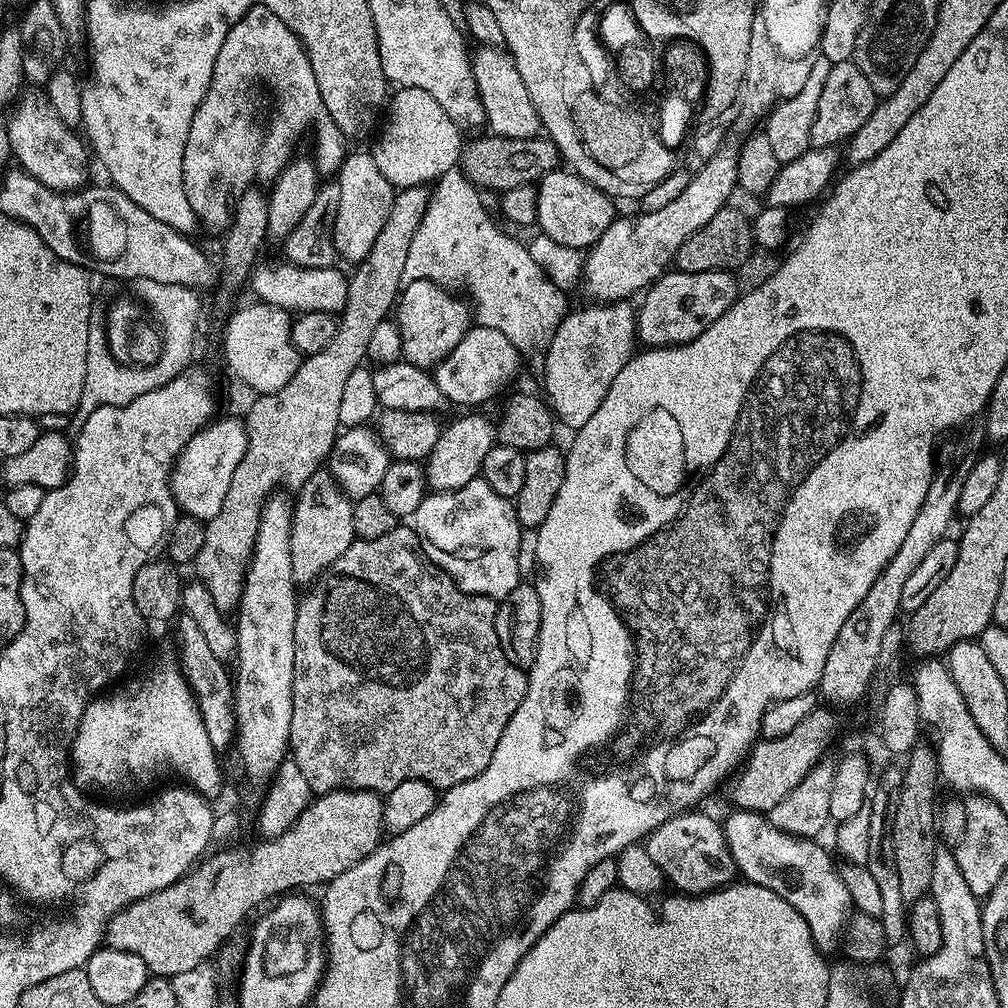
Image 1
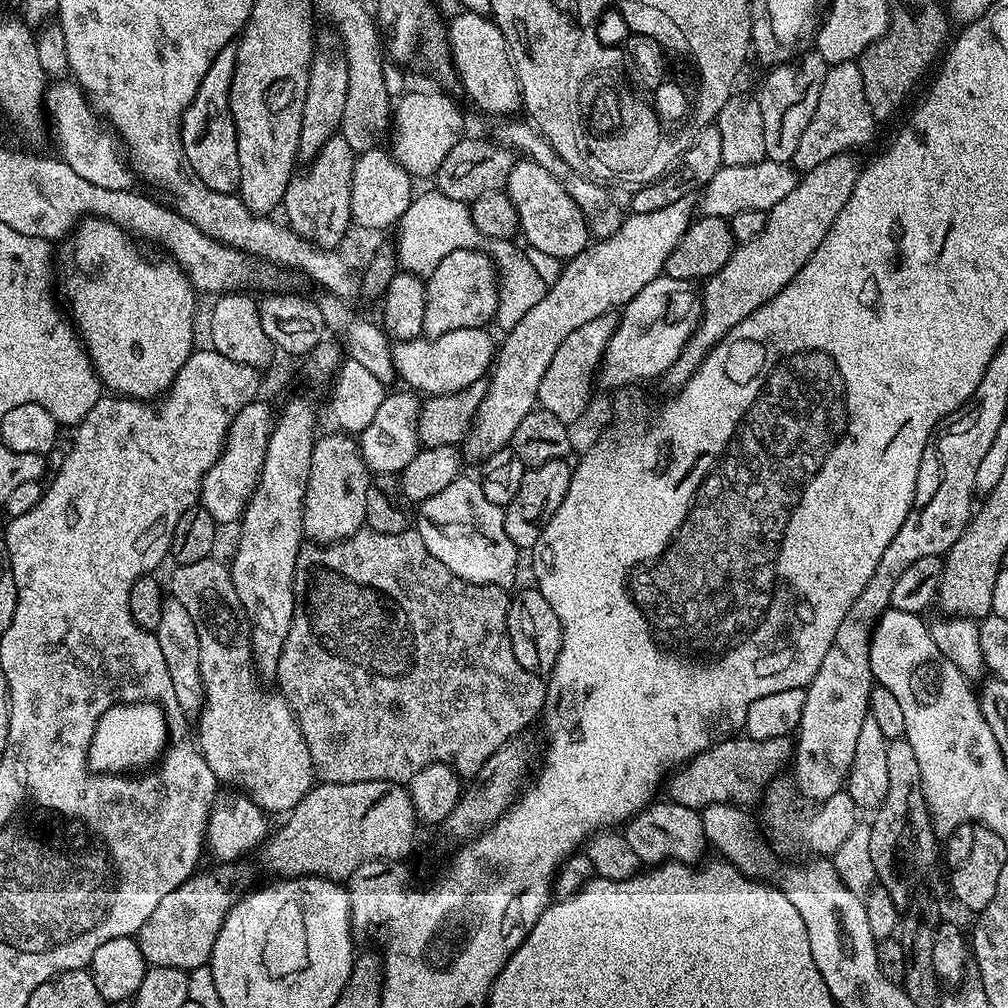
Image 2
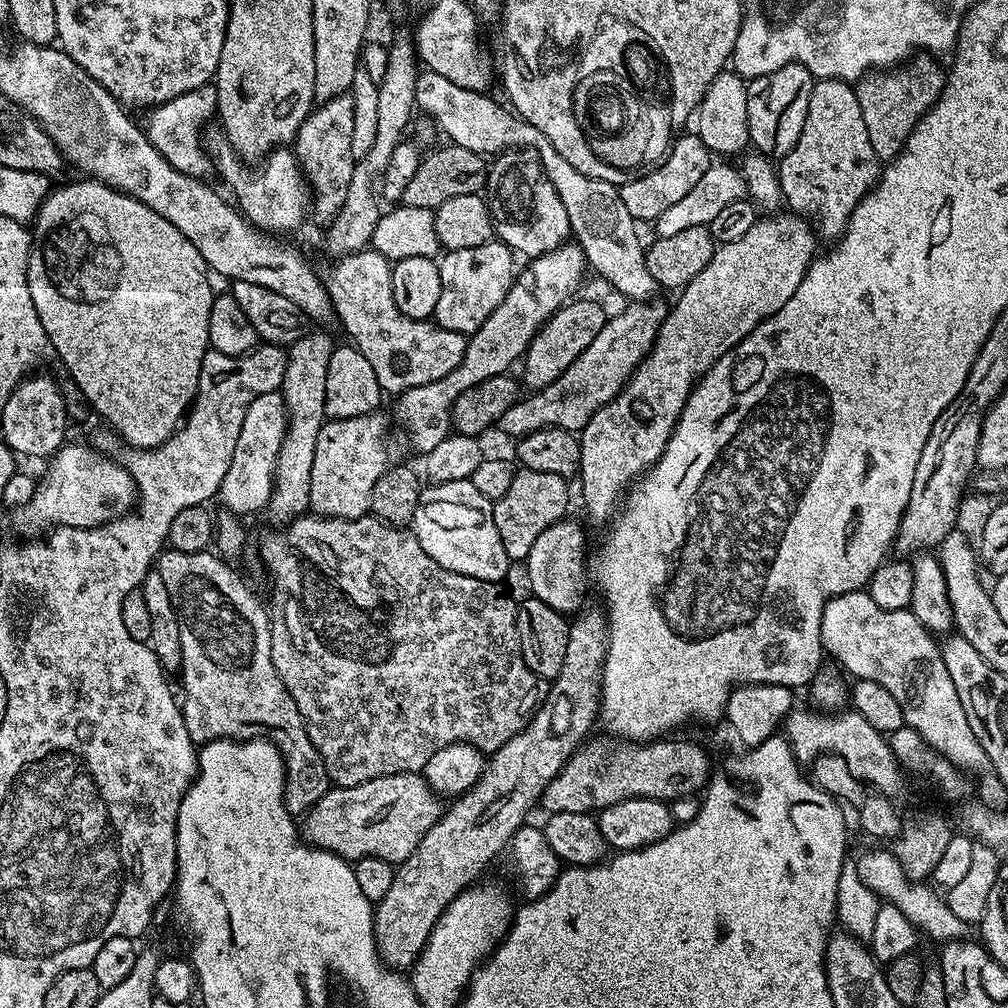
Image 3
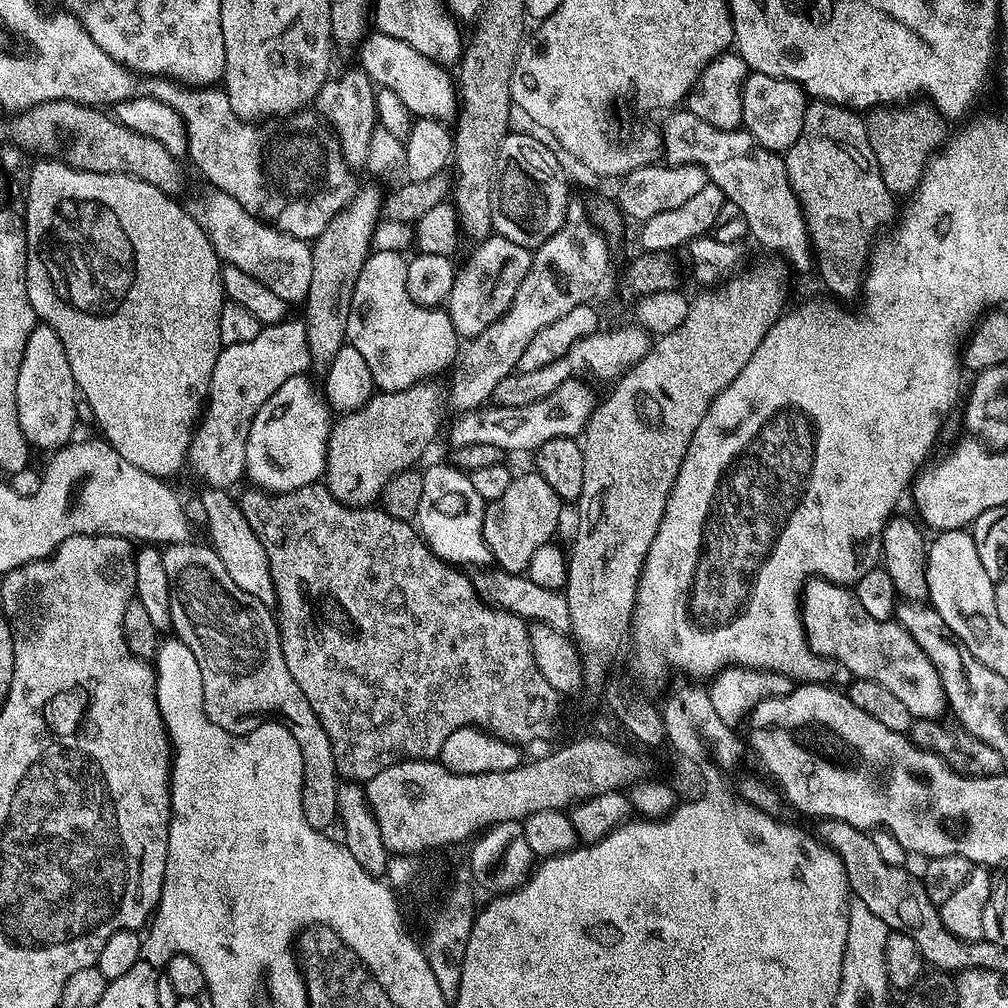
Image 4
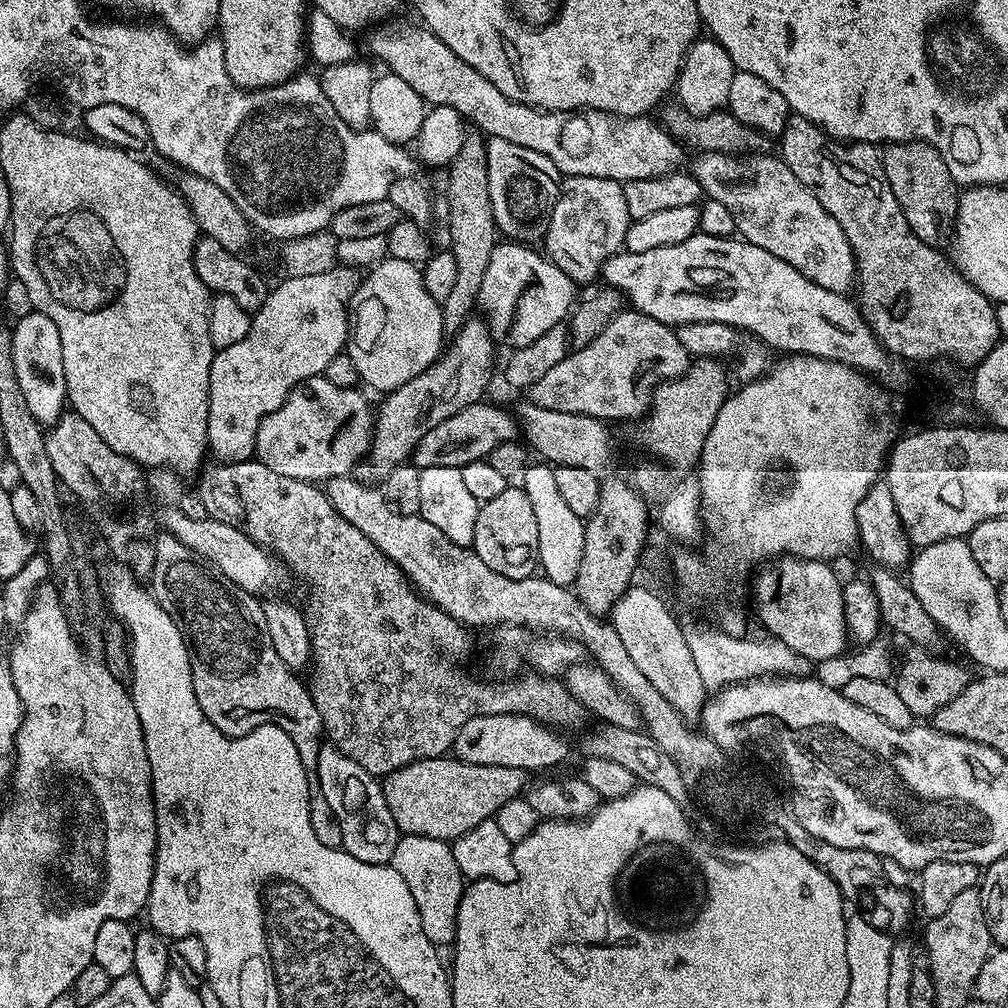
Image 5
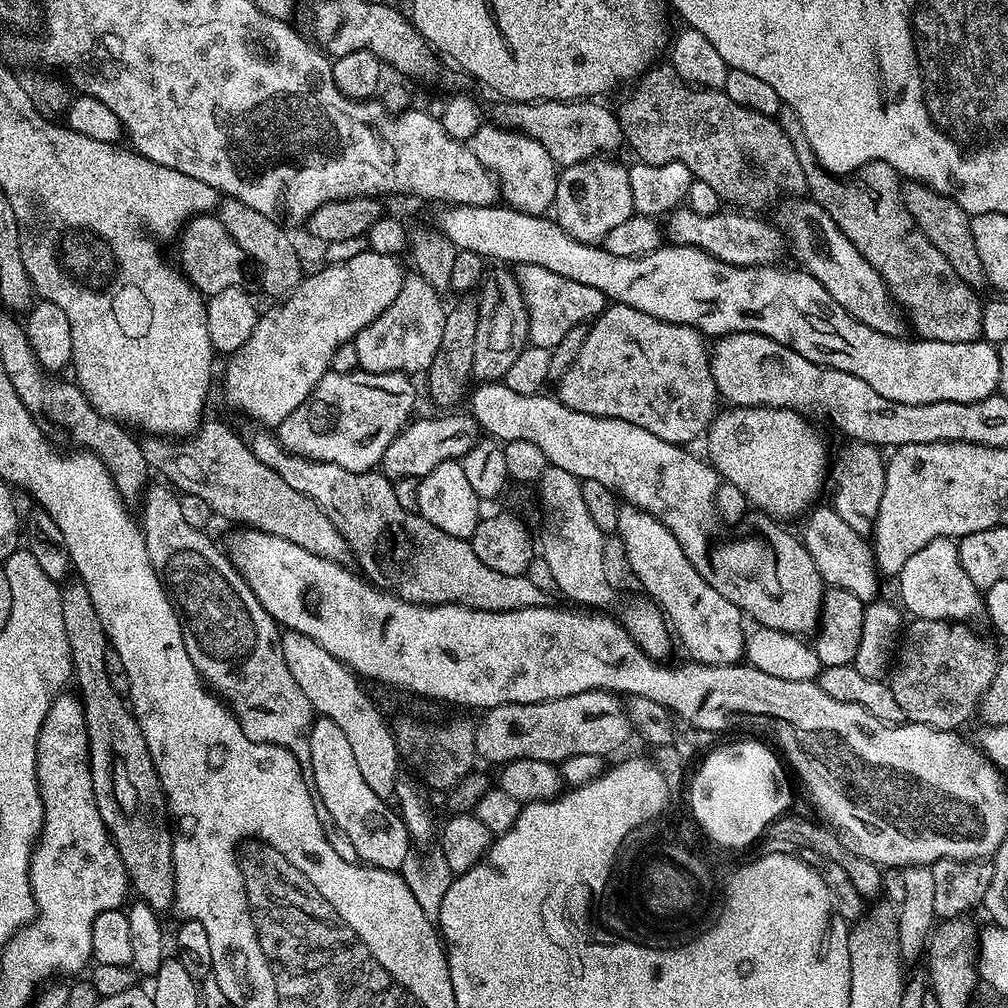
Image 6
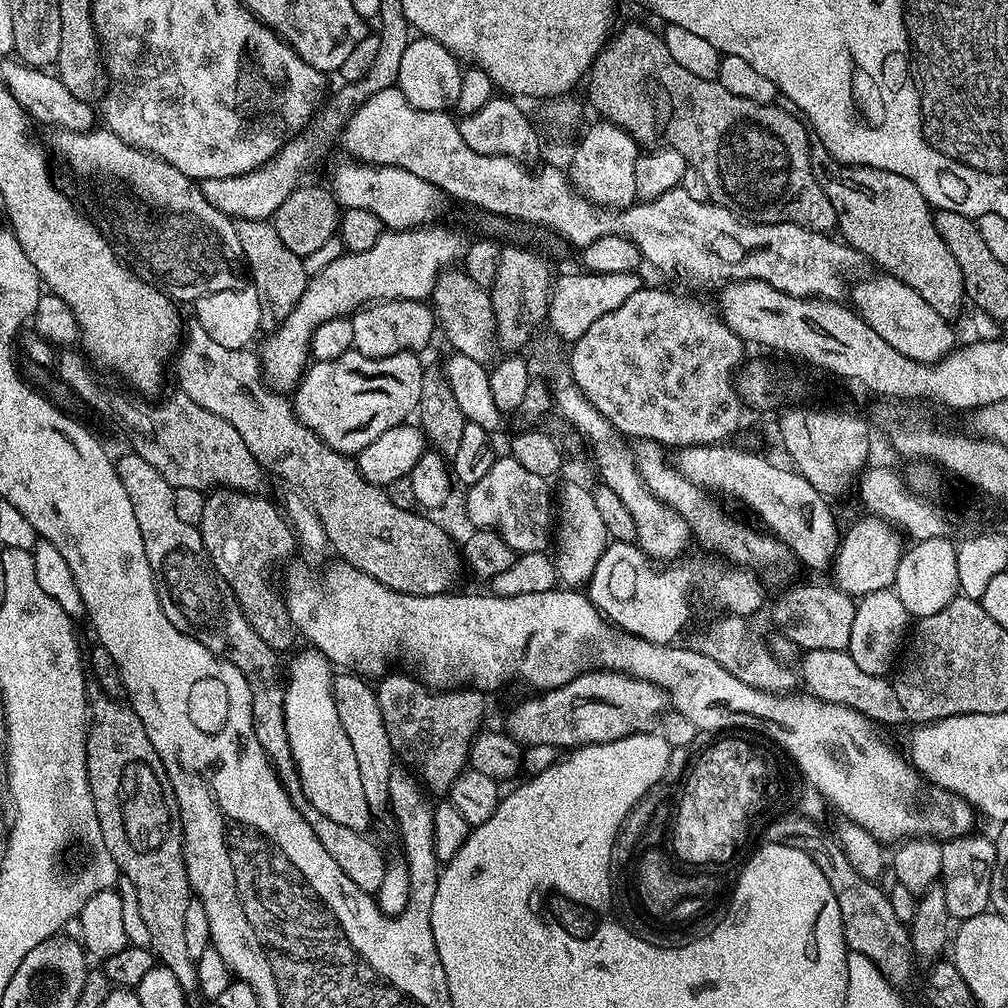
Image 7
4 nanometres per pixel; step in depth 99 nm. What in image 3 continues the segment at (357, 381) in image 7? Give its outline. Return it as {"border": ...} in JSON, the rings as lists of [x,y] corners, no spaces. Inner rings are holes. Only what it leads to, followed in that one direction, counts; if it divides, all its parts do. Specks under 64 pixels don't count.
{"border":[[[279,391],[262,394],[250,402],[250,410],[246,410],[246,418],[242,418],[242,434],[238,434],[238,446],[234,446],[230,470],[226,470],[226,478],[222,478],[218,493],[218,500],[224,503],[222,505],[227,511],[244,518],[247,512],[267,509],[276,482],[278,454],[287,429],[288,411]]]}

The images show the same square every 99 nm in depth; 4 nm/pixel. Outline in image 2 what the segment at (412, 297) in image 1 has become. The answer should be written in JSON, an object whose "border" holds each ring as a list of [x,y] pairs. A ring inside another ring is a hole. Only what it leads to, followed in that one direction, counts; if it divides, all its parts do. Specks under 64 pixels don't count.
{"border":[[[467,248],[446,254],[426,278],[426,316],[424,336],[431,338],[450,334],[450,330],[483,328],[493,323],[496,315],[498,273],[487,251]]]}

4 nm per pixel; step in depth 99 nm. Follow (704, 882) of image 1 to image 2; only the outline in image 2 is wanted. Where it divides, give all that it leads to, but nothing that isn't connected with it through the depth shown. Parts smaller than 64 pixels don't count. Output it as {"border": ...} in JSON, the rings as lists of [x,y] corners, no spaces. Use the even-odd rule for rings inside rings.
{"border":[[[653,802],[627,821],[622,828],[624,841],[645,865],[655,866],[665,862],[695,865],[706,849],[701,813],[690,806],[663,803]]]}

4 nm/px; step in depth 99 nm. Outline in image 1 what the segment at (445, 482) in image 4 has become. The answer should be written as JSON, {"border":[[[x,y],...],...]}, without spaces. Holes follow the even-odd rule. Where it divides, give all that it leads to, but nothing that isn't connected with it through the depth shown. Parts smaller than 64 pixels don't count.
{"border":[[[483,478],[466,482],[458,490],[432,492],[425,495],[418,510],[410,517],[411,527],[420,543],[420,551],[431,563],[436,564],[448,577],[471,596],[488,596],[497,602],[503,600],[514,586],[522,582],[520,576],[520,535],[522,529],[516,520],[513,501],[494,494]]]}

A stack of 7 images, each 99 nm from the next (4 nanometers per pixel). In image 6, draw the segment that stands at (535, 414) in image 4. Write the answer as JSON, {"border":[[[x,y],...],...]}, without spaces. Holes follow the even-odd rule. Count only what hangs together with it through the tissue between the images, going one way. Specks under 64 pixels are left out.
{"border":[[[453,411],[451,414],[436,414],[429,420],[416,420],[405,424],[395,438],[386,446],[378,468],[389,480],[407,480],[430,474],[434,466],[443,460],[460,460],[481,439],[480,423],[467,411]]]}

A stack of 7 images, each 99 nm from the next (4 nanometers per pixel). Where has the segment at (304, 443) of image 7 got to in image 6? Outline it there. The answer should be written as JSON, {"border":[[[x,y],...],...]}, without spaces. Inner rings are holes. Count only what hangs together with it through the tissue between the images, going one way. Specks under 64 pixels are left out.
{"border":[[[260,430],[250,447],[254,458],[270,470],[274,470],[286,481],[286,486],[298,490],[298,494],[306,494],[330,518],[348,544],[349,553],[360,563],[359,571],[377,588],[391,590],[395,595],[411,604],[461,604],[467,608],[490,610],[491,612],[505,612],[518,608],[532,608],[545,603],[546,592],[539,589],[527,574],[502,574],[498,570],[490,570],[478,554],[474,554],[471,543],[457,536],[446,534],[446,530],[438,530],[434,522],[421,516],[415,510],[404,508],[396,497],[396,485],[383,472],[355,472],[342,470],[342,466],[334,466],[330,462],[321,460],[307,460],[304,456],[293,456],[280,446],[280,441],[268,430]]]}

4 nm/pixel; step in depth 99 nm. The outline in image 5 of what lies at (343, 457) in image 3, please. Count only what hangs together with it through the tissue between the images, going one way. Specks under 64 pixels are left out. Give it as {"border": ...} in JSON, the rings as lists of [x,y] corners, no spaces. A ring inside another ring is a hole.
{"border":[[[470,318],[461,326],[443,354],[426,370],[422,370],[422,374],[410,378],[410,382],[398,386],[381,399],[384,401],[380,408],[378,404],[370,449],[370,460],[381,470],[405,463],[418,442],[422,442],[422,438],[431,428],[438,426],[438,422],[446,422],[446,418],[454,418],[458,410],[466,410],[466,406],[485,399],[484,391],[492,380],[492,363],[496,360],[497,345],[492,329],[483,319],[476,319]]]}

